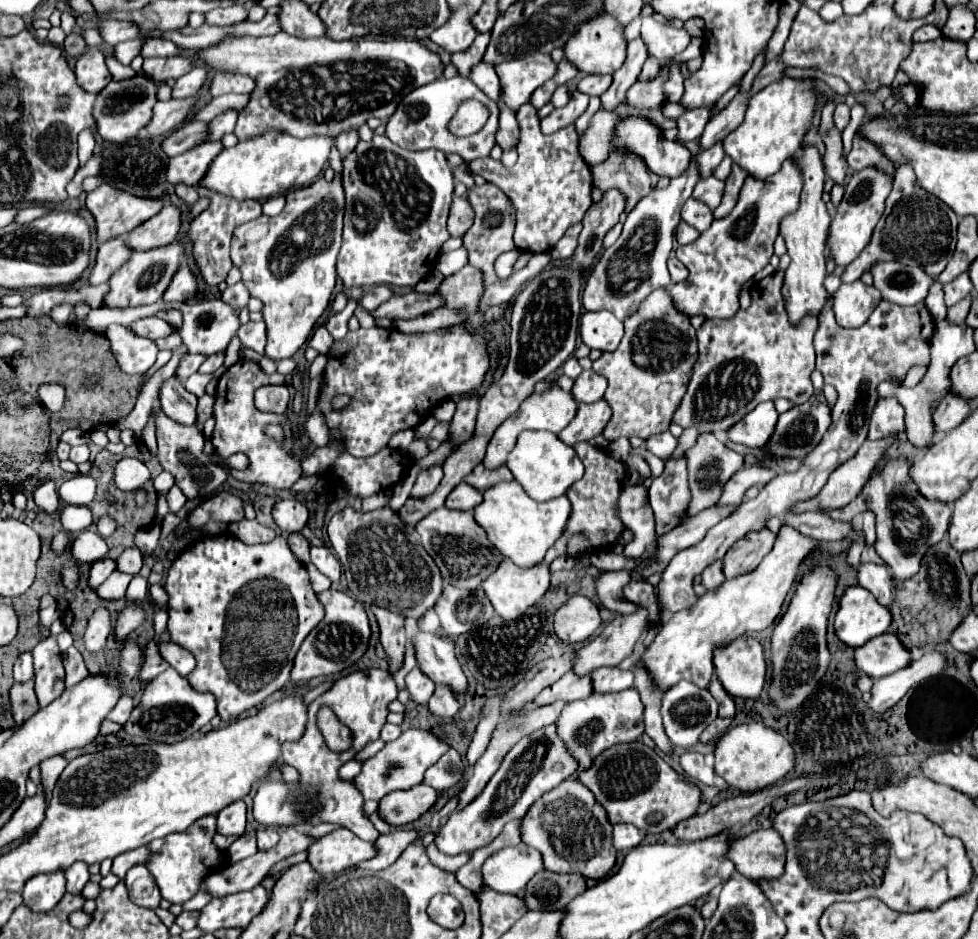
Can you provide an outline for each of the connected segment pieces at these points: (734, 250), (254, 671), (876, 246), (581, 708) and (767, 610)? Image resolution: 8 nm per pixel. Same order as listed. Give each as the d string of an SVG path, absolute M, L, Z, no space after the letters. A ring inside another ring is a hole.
M792 159L784 161L782 169L766 181L746 177L736 207L724 219L714 219L712 227L700 237L684 247L676 249L676 257L688 267L690 275L682 283L670 287L670 297L680 309L680 313L694 317L702 315L706 319L728 319L740 309L738 297L746 281L750 281L758 271L762 271L772 253L774 239L778 237L778 225L784 215L798 209L802 189L802 177Z
M220 535L220 537L208 537L208 539L198 539L196 545L192 545L190 549L186 549L168 569L166 575L166 583L164 583L166 591L168 591L168 631L172 635L172 641L176 641L180 647L188 649L196 661L198 667L194 669L194 673L188 677L190 685L194 689L200 689L202 693L212 693L216 697L216 705L218 705L218 715L220 719L226 721L234 721L238 715L242 715L248 709L258 707L268 695L272 695L274 691L282 689L286 685L286 681L290 679L288 675L288 661L290 661L290 669L292 669L292 661L296 657L296 651L300 647L300 643L304 641L304 637L318 625L318 621L324 617L324 607L320 605L320 601L316 599L316 593L310 587L310 579L308 573L304 569L304 565L292 555L288 543L284 537L276 537L270 543L264 545L244 545L242 541L238 541L232 535Z
M900 165L896 169L896 179L888 195L886 209L872 233L872 239L866 245L866 249L850 265L846 265L842 273L842 283L854 283L862 277L862 273L870 271L876 261L892 261L892 259L912 265L928 261L928 273L932 277L938 277L954 253L956 227L958 227L956 213L942 203L942 215L940 215L940 199L936 199L934 195L926 193L916 185L914 171L910 165Z
M634 687L616 693L594 693L588 699L568 703L562 715L558 717L556 725L558 725L558 735L566 741L568 749L578 759L578 771L572 775L572 779L576 779L576 775L582 769L588 769L594 755L598 755L600 751L616 743L636 741L644 733L642 715L644 715L644 705L640 701L640 693Z
M782 525L772 551L762 559L762 563L746 575L726 579L716 593L704 593L698 597L696 605L674 613L668 623L660 629L656 641L644 651L642 661L652 673L660 691L670 689L680 679L692 681L694 685L706 689L714 675L712 651L716 645L724 645L730 639L744 635L748 631L762 631L774 625L782 611L788 591L802 573L802 563L810 553L818 549L818 541L804 537L798 529Z

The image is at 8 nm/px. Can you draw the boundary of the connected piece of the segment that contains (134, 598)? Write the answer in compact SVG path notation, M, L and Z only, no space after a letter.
M134 575L130 585L128 585L128 591L126 591L126 597L132 601L132 603L142 603L148 595L148 583L142 575Z

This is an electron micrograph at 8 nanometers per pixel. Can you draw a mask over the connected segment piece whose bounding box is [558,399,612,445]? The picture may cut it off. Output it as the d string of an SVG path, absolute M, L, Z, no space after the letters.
M604 399L594 401L592 405L580 403L576 417L558 437L568 445L574 445L578 441L588 441L604 431L604 425L610 421L610 415L612 415L612 409Z

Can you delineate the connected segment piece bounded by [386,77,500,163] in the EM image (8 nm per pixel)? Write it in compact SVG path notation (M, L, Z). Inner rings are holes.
M468 77L436 79L436 81L432 81L432 85L418 87L400 101L396 113L386 123L386 135L390 137L392 143L400 145L402 149L408 149L408 151L440 149L444 153L458 153L468 163L476 157L490 155L492 147L496 145L494 135L496 135L496 129L498 129L498 111L500 111L500 107L494 101L490 101ZM468 99L476 99L482 105L486 105L488 111L490 111L490 117L478 133L474 133L470 137L456 137L456 135L450 133L448 123L456 115L458 107Z

